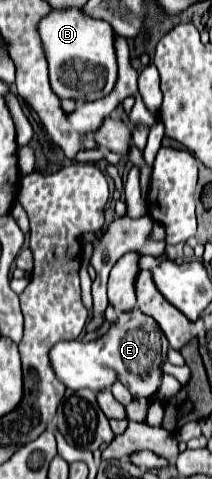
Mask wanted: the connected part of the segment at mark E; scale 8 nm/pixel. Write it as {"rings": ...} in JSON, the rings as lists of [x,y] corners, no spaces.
{"rings":[[[134,309],[132,313],[122,313],[120,319],[110,327],[110,331],[90,343],[84,341],[60,341],[56,343],[48,357],[54,375],[68,387],[68,389],[82,389],[88,387],[94,393],[106,387],[112,387],[116,379],[120,379],[132,393],[134,399],[140,397],[152,397],[158,391],[160,377],[162,377],[162,365],[166,361],[166,347],[164,333],[160,333],[160,327],[152,317],[144,317],[140,309]]]}

